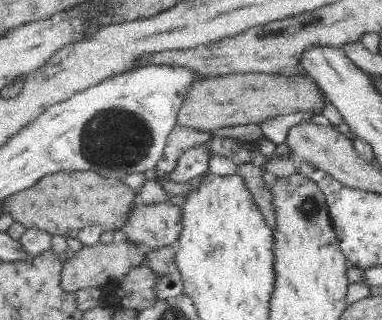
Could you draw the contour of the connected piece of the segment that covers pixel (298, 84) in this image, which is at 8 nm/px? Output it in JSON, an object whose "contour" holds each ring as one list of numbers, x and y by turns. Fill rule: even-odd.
{"contour":[[246,73,198,78,192,80,183,93,175,125,212,131,226,126,263,122,296,110,316,108,321,111,322,105,324,102,318,86,310,78,300,74,295,77,281,77,275,74]]}

